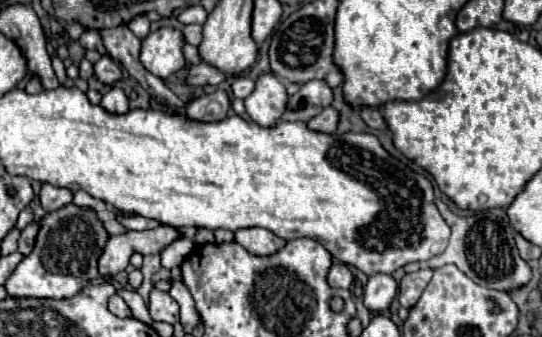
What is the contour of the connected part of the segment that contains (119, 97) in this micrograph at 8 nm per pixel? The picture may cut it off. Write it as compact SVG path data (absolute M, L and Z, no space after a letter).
M112 87L108 93L104 93L100 105L110 113L126 113L128 111L128 97L120 87Z

